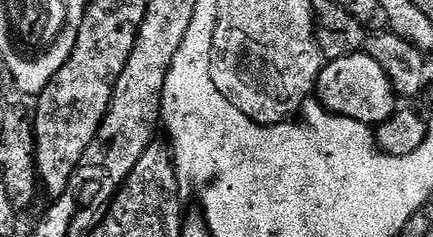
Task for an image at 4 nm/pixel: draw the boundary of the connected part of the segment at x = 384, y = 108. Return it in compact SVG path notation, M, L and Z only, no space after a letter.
M363 50L355 52L353 56L328 60L320 71L315 95L328 112L354 118L369 126L386 122L398 111L398 97L392 89L390 78L386 78L386 70L382 70L382 66L378 66L378 62L374 62L374 58L367 56Z

